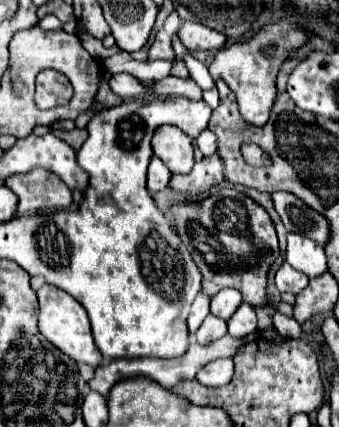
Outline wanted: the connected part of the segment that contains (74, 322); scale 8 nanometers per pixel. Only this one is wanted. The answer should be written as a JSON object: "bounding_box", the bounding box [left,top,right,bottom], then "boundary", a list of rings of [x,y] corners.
{"bounding_box":[38,285,104,367],"boundary":[[[42,285],[38,289],[38,301],[40,301],[40,315],[38,315],[38,329],[40,333],[54,345],[58,347],[62,353],[66,353],[68,357],[72,357],[78,363],[88,363],[92,367],[100,367],[104,357],[100,353],[100,349],[94,345],[92,333],[90,333],[90,321],[86,311],[82,309],[82,305],[68,295],[66,291],[52,287],[52,285]]]}

